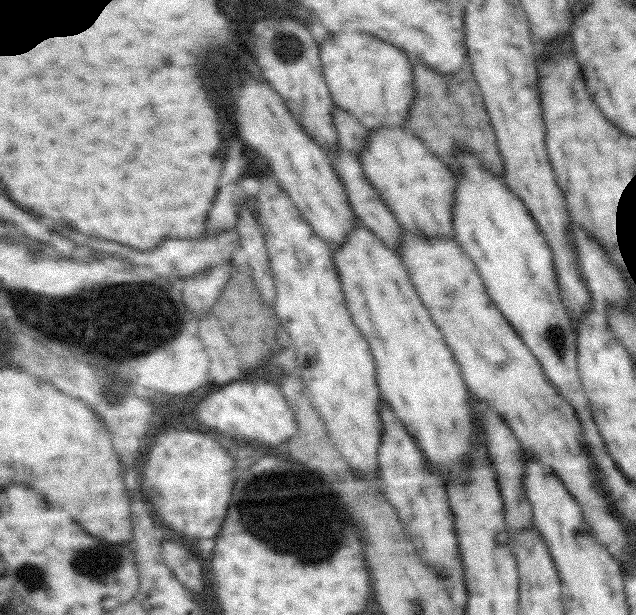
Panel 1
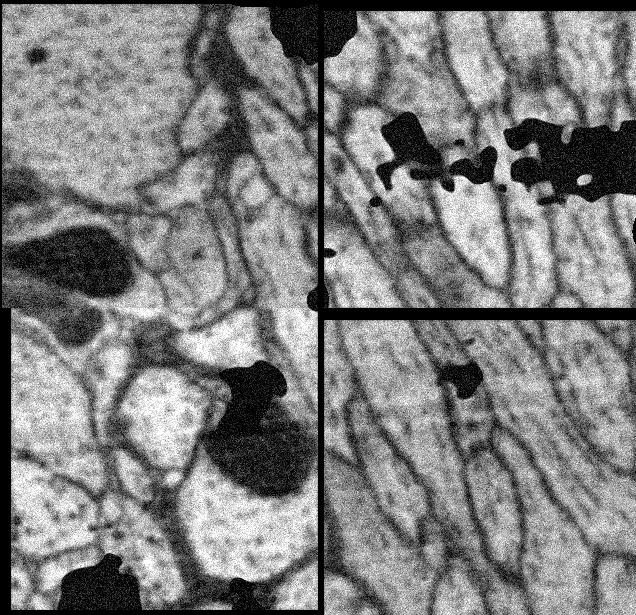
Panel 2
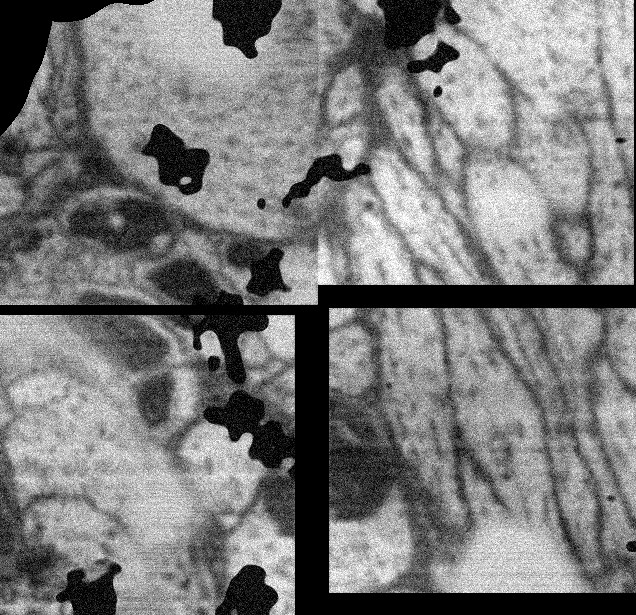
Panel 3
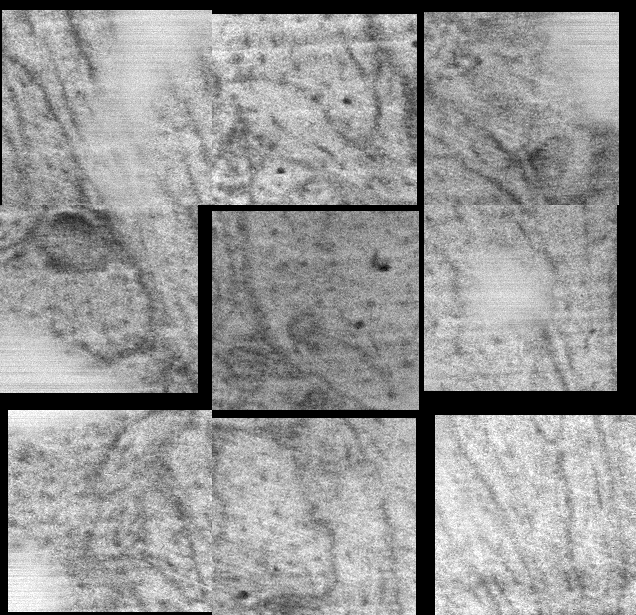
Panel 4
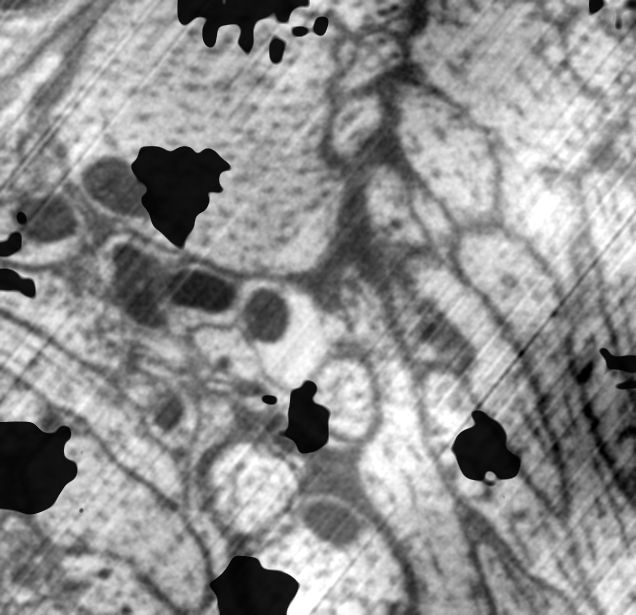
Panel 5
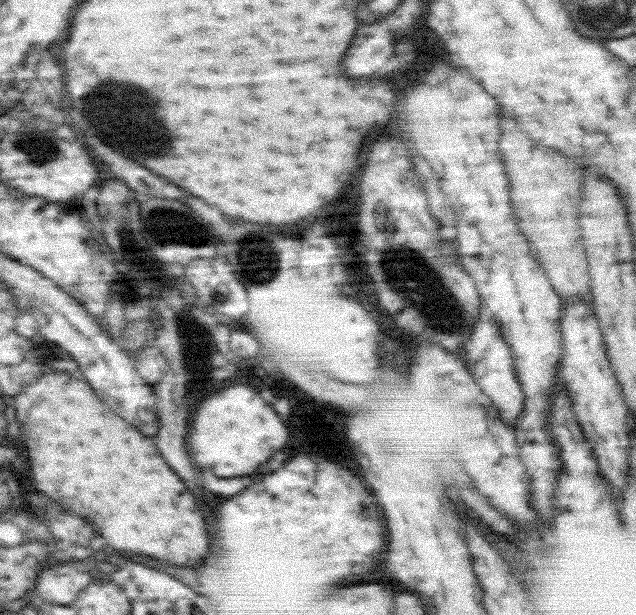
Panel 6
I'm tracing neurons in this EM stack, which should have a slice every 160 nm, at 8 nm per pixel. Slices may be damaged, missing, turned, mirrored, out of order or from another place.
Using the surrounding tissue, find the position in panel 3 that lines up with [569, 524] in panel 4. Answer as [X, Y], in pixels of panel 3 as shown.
[612, 337]

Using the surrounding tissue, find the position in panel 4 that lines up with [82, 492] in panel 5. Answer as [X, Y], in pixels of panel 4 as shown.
[262, 29]

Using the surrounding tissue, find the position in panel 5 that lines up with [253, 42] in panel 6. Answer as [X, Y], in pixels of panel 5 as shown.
[260, 99]

